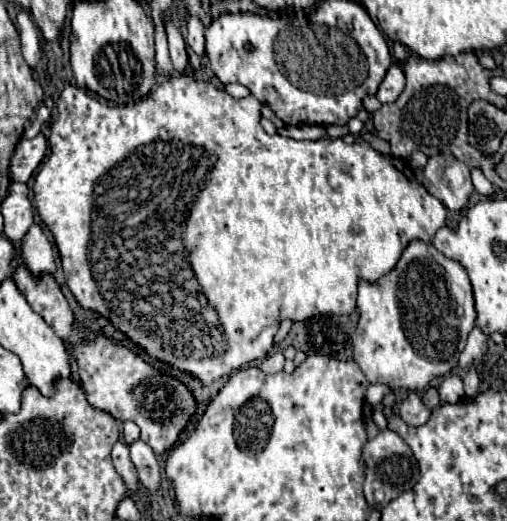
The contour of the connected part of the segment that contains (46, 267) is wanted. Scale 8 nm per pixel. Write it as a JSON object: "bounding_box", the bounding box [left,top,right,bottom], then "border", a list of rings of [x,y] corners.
{"bounding_box":[21,223,55,275],"border":[[[33,223],[29,227],[29,231],[23,237],[21,243],[21,253],[23,259],[27,263],[27,267],[35,273],[35,275],[43,275],[43,273],[55,273],[55,255],[53,255],[53,245],[49,243],[49,239],[45,237],[43,229]]]}

